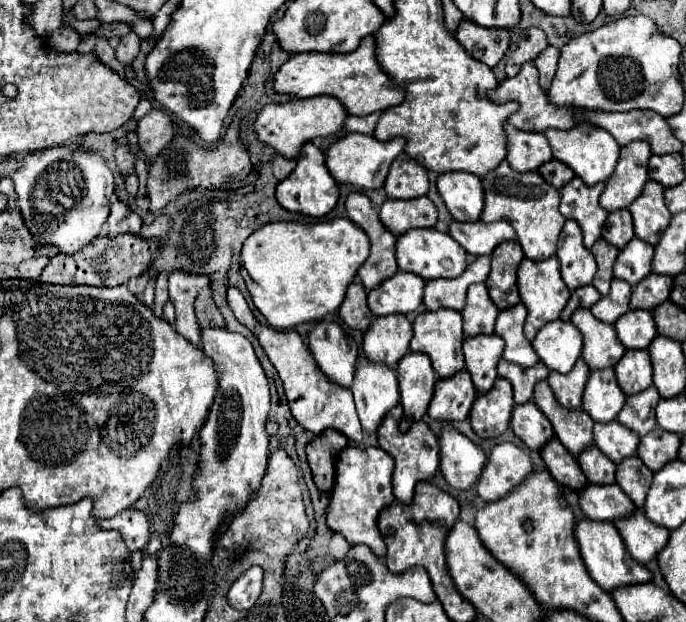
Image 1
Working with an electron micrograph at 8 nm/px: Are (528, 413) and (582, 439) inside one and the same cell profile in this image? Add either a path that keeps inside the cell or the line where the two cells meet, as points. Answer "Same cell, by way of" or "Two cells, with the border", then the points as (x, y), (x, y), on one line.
Two cells, with the border (532, 401), (538, 406), (538, 409), (542, 410), (542, 413), (546, 415), (548, 421), (550, 421), (550, 423), (552, 424), (555, 436)

